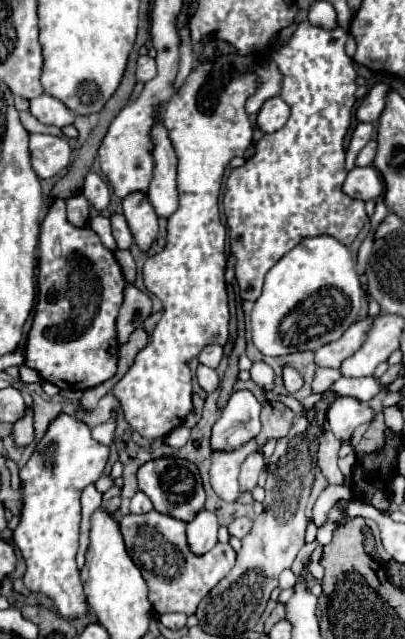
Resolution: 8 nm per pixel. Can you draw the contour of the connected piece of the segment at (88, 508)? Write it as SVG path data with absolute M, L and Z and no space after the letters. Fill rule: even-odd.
M87 485L83 489L81 495L81 507L83 507L83 521L81 521L81 543L79 543L79 553L77 553L77 563L79 567L83 567L85 563L85 551L87 551L87 535L89 535L89 523L91 523L91 515L93 511L101 505L103 495L95 489L95 485Z

